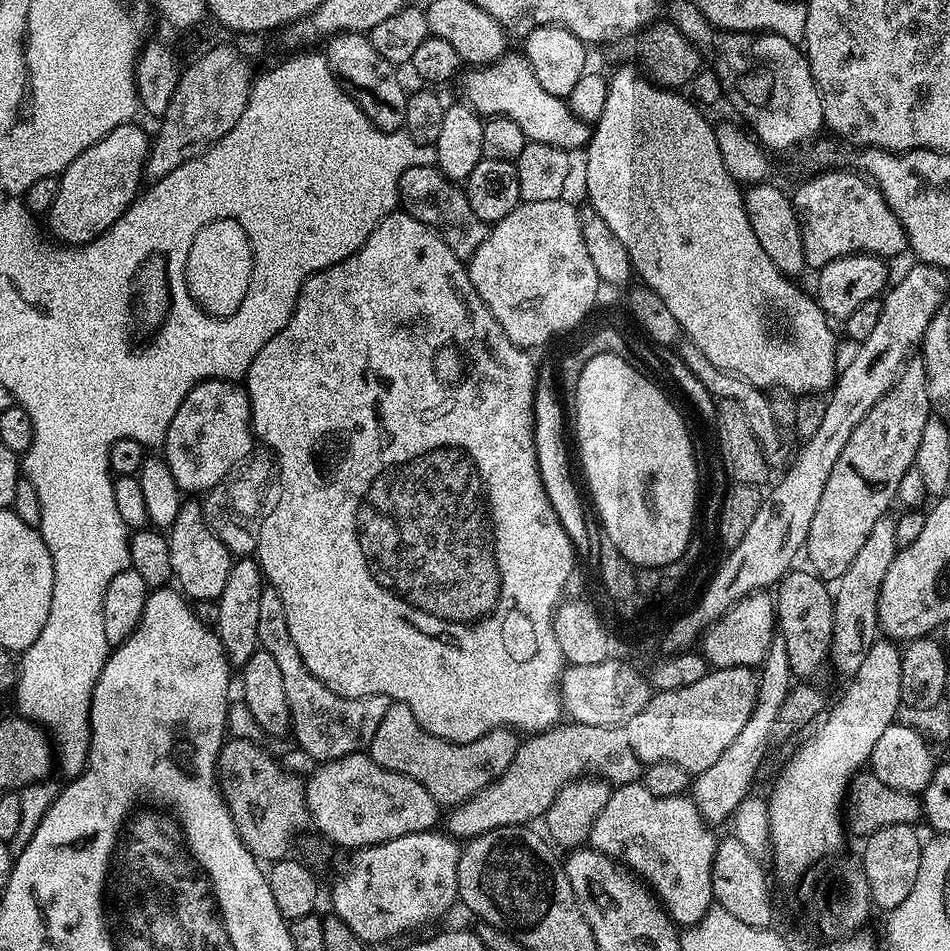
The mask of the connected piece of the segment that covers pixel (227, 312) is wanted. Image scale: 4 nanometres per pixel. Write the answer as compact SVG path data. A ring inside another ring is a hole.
M236 216L204 220L192 232L188 252L184 252L184 268L180 268L180 284L184 284L184 296L188 296L192 312L200 312L212 324L224 324L224 320L240 316L240 308L244 308L244 300L252 292L252 280L256 280L256 240L252 240L248 224L240 224Z

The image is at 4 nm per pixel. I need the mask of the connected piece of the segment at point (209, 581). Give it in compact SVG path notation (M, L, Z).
M181 503L178 518L174 518L172 527L167 529L166 537L172 575L179 591L192 602L219 600L223 588L226 587L226 578L232 569L234 557L227 546L214 534L214 530L210 530L204 517L203 507L199 503Z

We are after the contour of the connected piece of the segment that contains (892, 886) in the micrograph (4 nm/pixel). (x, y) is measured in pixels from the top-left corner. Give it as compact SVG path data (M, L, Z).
M910 824L882 826L882 830L871 832L863 841L864 864L862 871L866 874L866 882L870 886L872 903L884 914L892 912L910 894L914 886L914 878L918 878L918 865L922 862L924 844L917 829Z

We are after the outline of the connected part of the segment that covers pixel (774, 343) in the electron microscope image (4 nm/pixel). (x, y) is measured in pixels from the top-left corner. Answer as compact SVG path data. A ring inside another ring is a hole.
M639 67L620 68L616 73L611 73L608 76L608 93L606 94L606 106L602 109L602 118L598 118L598 122L591 129L590 139L586 145L586 153L588 157L584 160L584 184L588 187L587 203L594 209L598 210L598 214L602 214L603 220L606 221L606 226L610 226L610 230L614 234L614 238L618 238L618 242L622 242L622 246L626 246L626 250L632 259L632 266L637 277L641 276L643 283L647 287L652 288L658 294L658 298L662 298L662 302L666 302L666 307L670 310L670 314L674 314L674 318L680 324L681 333L687 339L694 342L694 346L698 346L698 350L702 350L702 354L706 354L706 358L710 358L710 362L714 362L714 366L718 366L724 372L732 372L735 376L740 376L746 382L750 382L756 388L763 388L765 390L784 389L793 394L824 394L831 389L832 385L836 383L838 375L838 363L836 364L836 336L832 333L833 325L830 323L829 317L824 315L819 304L811 295L808 296L799 288L799 283L793 282L789 277L784 276L778 270L778 266L774 266L774 262L770 262L770 254L766 254L766 250L762 250L762 242L758 242L758 238L754 238L754 230L750 230L750 218L746 218L746 210L744 209L744 192L741 185L737 184L735 178L730 174L730 170L726 170L726 162L722 162L722 153L718 150L718 138L716 137L716 130L713 121L708 121L703 116L701 109L687 95L681 94L679 91L662 88L658 84L652 83L651 80L642 75Z

